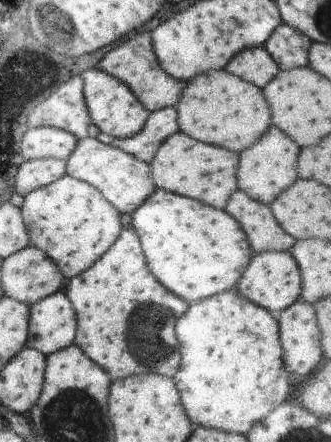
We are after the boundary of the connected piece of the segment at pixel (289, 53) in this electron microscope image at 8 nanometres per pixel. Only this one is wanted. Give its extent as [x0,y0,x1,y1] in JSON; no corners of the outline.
[264,24,312,70]

